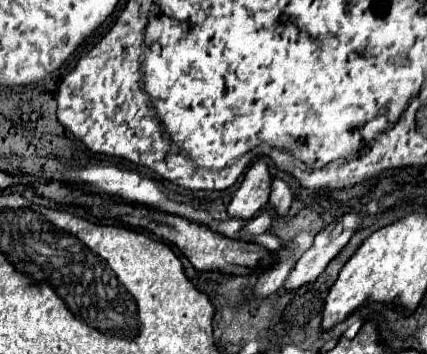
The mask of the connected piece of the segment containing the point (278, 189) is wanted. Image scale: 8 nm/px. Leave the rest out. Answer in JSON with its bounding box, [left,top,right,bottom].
[269,178,293,216]

